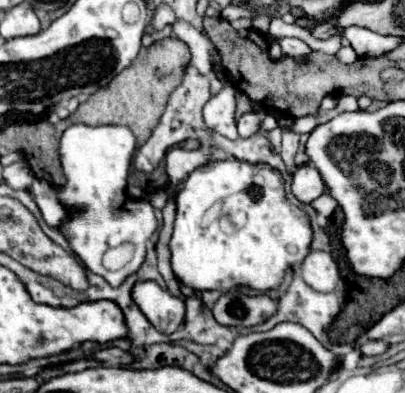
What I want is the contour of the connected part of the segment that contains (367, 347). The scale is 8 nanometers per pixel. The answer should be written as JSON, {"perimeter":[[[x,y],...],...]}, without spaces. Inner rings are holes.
{"perimeter":[[[368,339],[368,341],[364,341],[362,343],[362,347],[360,347],[360,351],[364,353],[364,355],[380,355],[380,353],[384,353],[386,351],[386,343],[384,341],[380,341],[380,339],[376,339],[376,341],[372,341],[372,339]]]}

